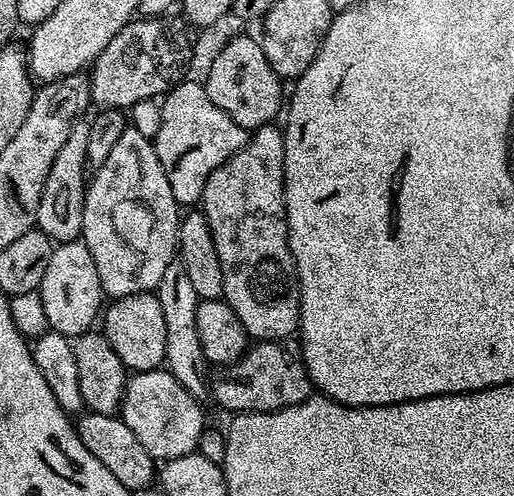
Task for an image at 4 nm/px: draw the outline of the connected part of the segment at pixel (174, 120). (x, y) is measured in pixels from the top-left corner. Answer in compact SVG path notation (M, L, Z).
M186 80L169 88L163 97L160 104L161 128L155 136L154 143L158 162L162 162L162 170L166 170L166 182L170 182L170 190L177 204L196 206L203 201L206 178L210 178L210 174L214 174L214 170L218 170L222 162L226 162L238 150L242 150L242 146L248 142L249 133L242 126L238 126L238 122L234 122L234 118L230 118L226 110L218 110L218 106L210 102L203 83L196 81L195 84L192 80Z

